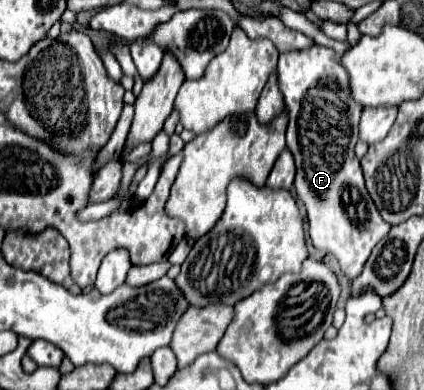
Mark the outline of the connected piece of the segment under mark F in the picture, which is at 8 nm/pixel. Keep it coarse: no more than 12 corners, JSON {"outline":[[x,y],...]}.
{"outline":[[329,47],[281,53],[311,243],[353,281],[391,229]]}

